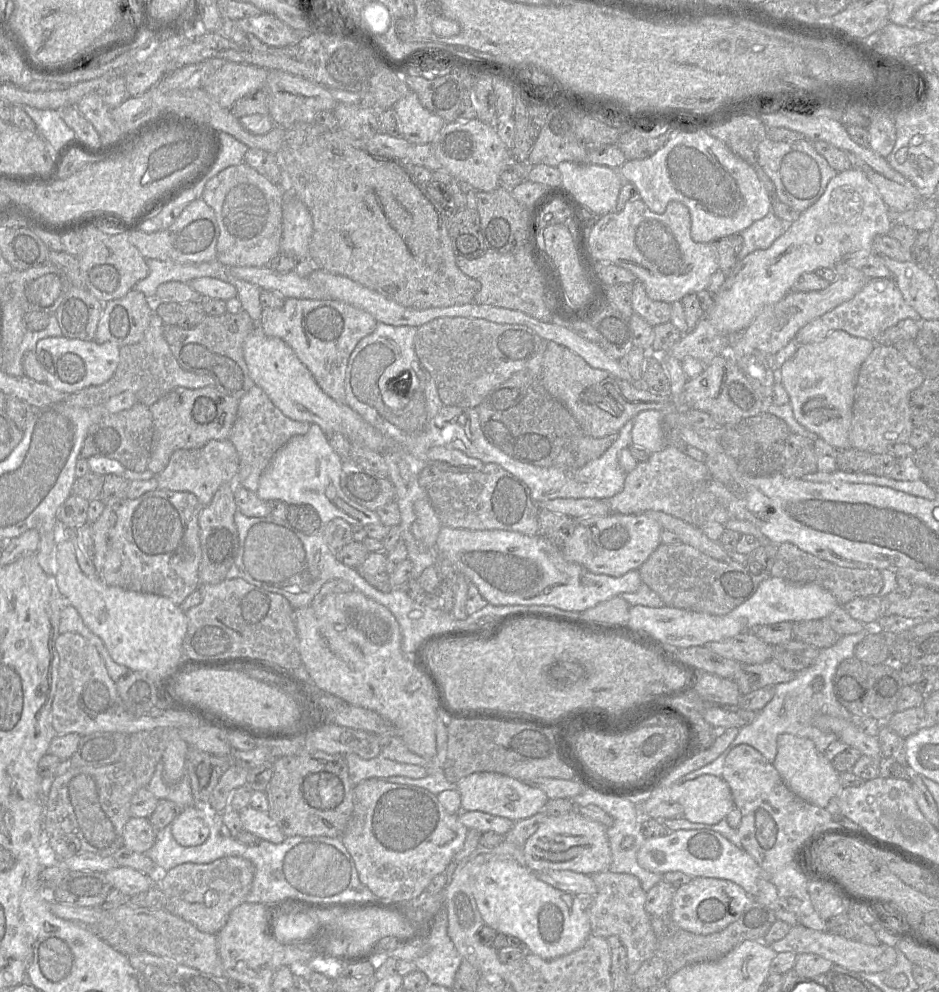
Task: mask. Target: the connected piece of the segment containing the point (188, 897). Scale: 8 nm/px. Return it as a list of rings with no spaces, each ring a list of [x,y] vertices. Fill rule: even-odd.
[[[226,856],[207,864],[184,863],[163,873],[163,878],[155,883],[164,895],[164,909],[187,922],[198,930],[215,934],[225,925],[231,911],[246,902],[254,879],[253,863],[239,856]]]

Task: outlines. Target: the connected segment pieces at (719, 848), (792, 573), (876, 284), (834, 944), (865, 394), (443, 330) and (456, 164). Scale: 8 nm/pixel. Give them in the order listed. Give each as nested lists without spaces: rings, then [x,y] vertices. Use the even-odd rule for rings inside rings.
[[[676,830],[664,836],[646,838],[637,852],[638,864],[653,873],[680,871],[691,877],[708,877],[732,881],[755,898],[757,882],[763,872],[754,858],[720,833],[708,830]]]
[[[784,542],[777,546],[776,559],[770,573],[772,577],[779,577],[798,585],[808,583],[819,585],[835,597],[839,606],[843,606],[854,598],[878,595],[883,587],[880,570],[841,567],[807,553],[790,542]]]
[[[871,278],[851,300],[840,304],[800,329],[795,340],[799,345],[817,343],[824,340],[831,332],[842,330],[852,336],[874,341],[887,328],[905,319],[911,319],[917,323],[923,321],[919,314],[905,302],[892,278]]]
[[[800,924],[792,926],[783,939],[772,942],[770,947],[776,951],[776,953],[793,952],[795,954],[816,954],[831,961],[833,964],[857,973],[877,973],[888,970],[896,963],[897,959],[896,947],[888,946],[883,943],[876,946],[868,945],[857,939],[847,939],[827,931],[810,929]]]
[[[875,345],[860,367],[855,386],[849,429],[851,447],[872,454],[883,454],[888,452],[889,445],[909,443],[914,429],[909,395],[923,381],[923,372],[911,366],[893,346]]]
[[[440,317],[417,328],[414,348],[420,362],[434,379],[443,403],[475,408],[493,388],[524,368],[542,341],[524,325],[469,317]]]
[[[479,119],[446,123],[431,142],[443,169],[458,181],[465,181],[476,191],[491,192],[499,186],[499,177],[512,162],[512,155],[493,125]]]

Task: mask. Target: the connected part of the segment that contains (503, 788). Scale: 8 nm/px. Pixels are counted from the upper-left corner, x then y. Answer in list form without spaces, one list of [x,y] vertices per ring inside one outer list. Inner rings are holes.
[[[474,772],[457,783],[462,811],[481,811],[518,821],[543,811],[548,797],[541,789],[496,772]]]

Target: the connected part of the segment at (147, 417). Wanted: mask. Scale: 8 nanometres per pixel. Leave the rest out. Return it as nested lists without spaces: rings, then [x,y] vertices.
[[[136,402],[131,408],[114,413],[108,413],[93,423],[84,439],[80,457],[88,459],[100,456],[119,461],[125,469],[143,472],[148,469],[148,463],[154,442],[154,422],[150,408]]]

